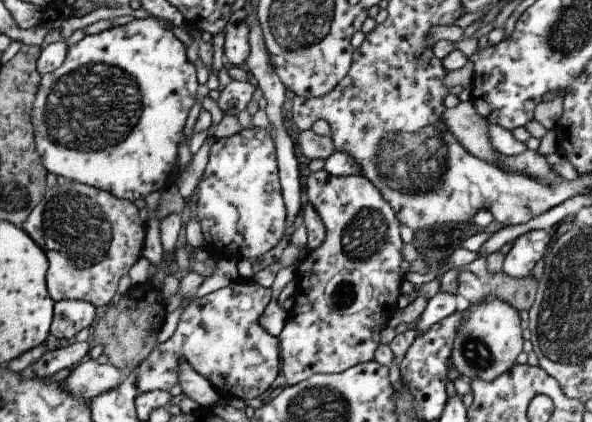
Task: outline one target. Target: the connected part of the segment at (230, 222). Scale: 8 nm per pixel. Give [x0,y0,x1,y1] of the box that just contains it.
[198,128,286,261]

